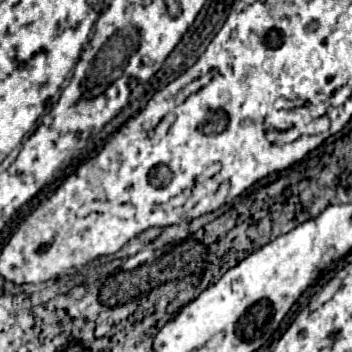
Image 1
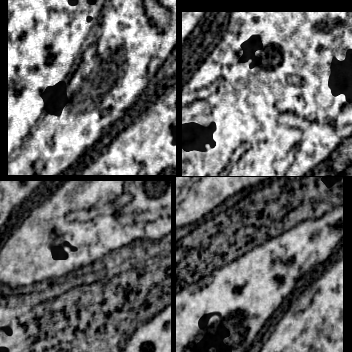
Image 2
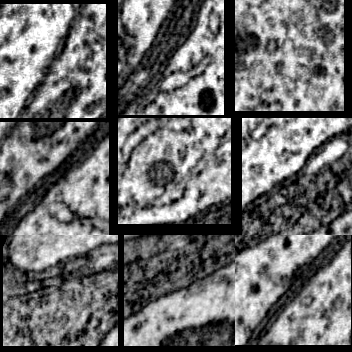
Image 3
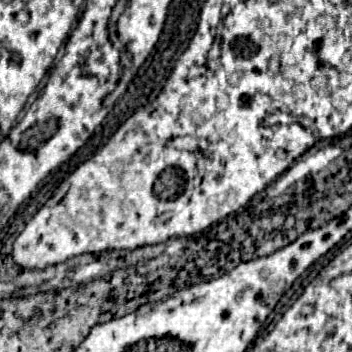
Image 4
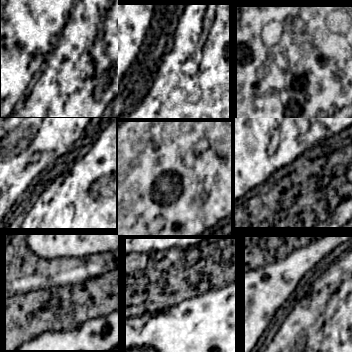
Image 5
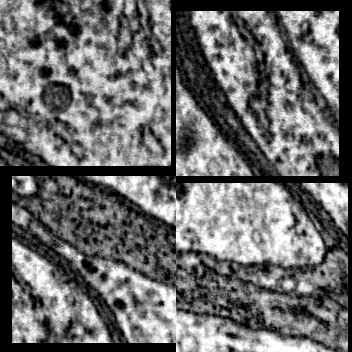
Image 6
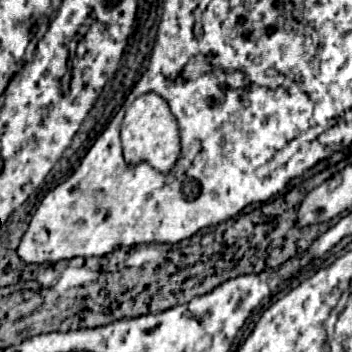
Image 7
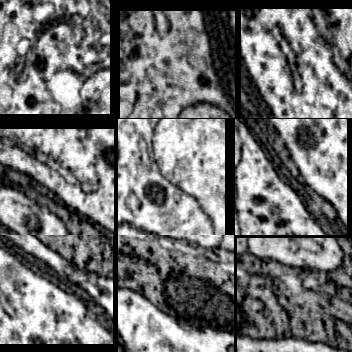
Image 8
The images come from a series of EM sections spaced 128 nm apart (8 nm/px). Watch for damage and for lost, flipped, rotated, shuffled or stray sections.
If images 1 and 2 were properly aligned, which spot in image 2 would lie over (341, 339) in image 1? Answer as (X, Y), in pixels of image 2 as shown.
(332, 339)

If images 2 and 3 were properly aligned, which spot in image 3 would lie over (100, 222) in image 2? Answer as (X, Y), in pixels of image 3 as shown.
(97, 221)

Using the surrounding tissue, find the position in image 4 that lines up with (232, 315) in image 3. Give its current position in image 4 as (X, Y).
(226, 322)

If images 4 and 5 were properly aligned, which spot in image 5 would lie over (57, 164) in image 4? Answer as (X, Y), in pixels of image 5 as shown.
(55, 157)

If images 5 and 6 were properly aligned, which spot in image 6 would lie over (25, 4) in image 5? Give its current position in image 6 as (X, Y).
(313, 16)

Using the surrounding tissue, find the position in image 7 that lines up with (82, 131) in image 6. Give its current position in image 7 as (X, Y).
(263, 141)

